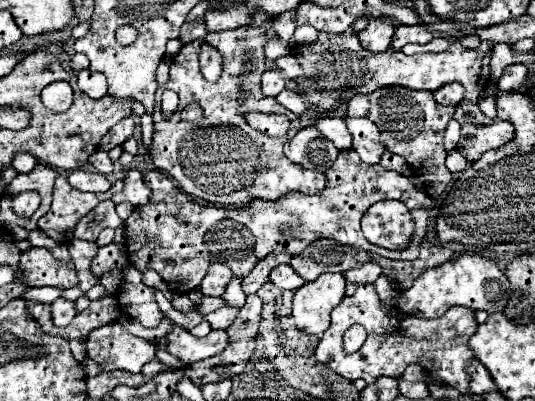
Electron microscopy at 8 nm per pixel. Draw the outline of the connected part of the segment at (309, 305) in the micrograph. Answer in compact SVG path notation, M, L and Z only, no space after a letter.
M322 274L294 292L292 316L296 328L306 334L322 334L330 326L330 312L344 298L342 274Z

